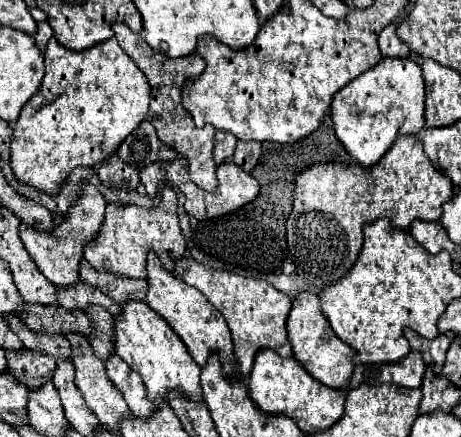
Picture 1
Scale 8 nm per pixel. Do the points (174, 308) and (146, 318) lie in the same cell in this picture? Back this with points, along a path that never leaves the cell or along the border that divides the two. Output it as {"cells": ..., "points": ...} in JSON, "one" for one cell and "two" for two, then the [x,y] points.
{"cells":"two","points":[[145,300],[147,305],[155,313],[163,317],[169,324],[169,327],[183,340],[189,355],[202,368]]}

